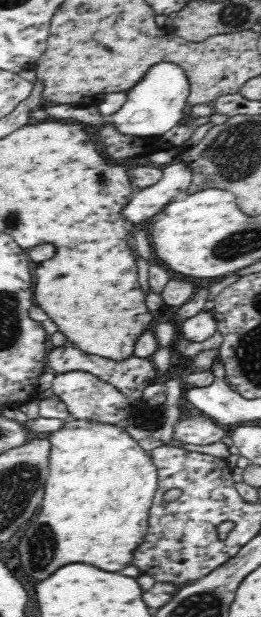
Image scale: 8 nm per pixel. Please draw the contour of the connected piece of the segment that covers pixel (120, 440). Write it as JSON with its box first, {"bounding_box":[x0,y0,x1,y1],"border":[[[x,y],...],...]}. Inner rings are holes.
{"bounding_box":[18,419,158,580],"border":[[[68,419],[58,429],[41,432],[40,437],[47,439],[51,443],[50,455],[47,462],[47,474],[49,474],[49,478],[47,478],[45,500],[43,500],[41,512],[35,516],[35,520],[31,522],[31,526],[25,530],[25,536],[22,536],[18,547],[20,561],[25,572],[29,576],[37,578],[37,580],[43,580],[43,578],[51,576],[55,572],[55,568],[65,566],[65,564],[71,564],[71,562],[87,562],[91,566],[99,566],[101,570],[111,570],[111,572],[123,570],[125,566],[129,566],[129,562],[133,558],[133,550],[138,548],[147,534],[148,514],[150,513],[158,486],[158,472],[156,471],[155,463],[151,460],[150,453],[145,451],[139,445],[139,442],[133,436],[129,435],[128,431],[125,431],[124,424],[109,424],[93,419]]]}

